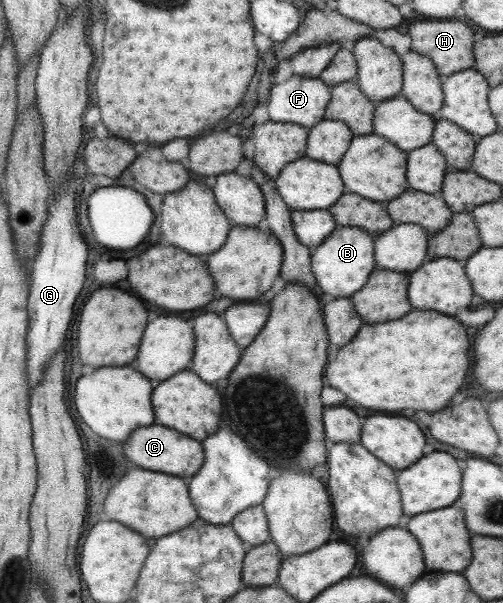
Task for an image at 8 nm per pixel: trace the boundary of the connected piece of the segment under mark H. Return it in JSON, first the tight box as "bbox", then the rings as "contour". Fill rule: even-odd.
{"bbox":[407,20,474,77],"contour":[[[434,20],[415,21],[407,27],[411,37],[410,50],[430,58],[440,77],[456,73],[474,65],[472,29],[462,21]]]}

